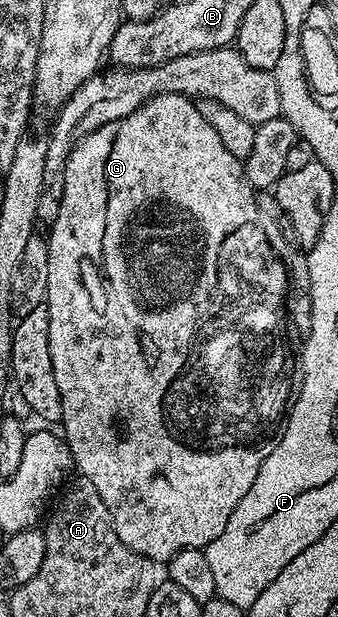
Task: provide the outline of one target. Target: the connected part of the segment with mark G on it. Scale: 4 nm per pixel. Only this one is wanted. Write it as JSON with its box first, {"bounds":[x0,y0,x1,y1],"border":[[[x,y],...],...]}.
{"bounds":[45,94,297,563],"border":[[[184,94],[157,96],[149,100],[137,112],[117,120],[113,124],[105,124],[97,128],[91,135],[81,139],[72,150],[68,164],[65,166],[64,190],[57,198],[59,211],[55,214],[55,223],[51,226],[51,234],[46,235],[47,251],[49,252],[49,276],[45,283],[47,299],[45,305],[49,312],[49,356],[53,356],[53,376],[57,376],[57,392],[61,392],[61,408],[63,409],[62,433],[68,449],[71,450],[74,469],[84,478],[88,478],[97,488],[97,496],[105,504],[111,522],[115,525],[117,536],[134,554],[155,559],[156,563],[166,563],[177,552],[182,550],[198,550],[206,548],[210,542],[217,540],[221,532],[225,532],[225,524],[229,524],[229,516],[233,516],[233,508],[241,504],[245,492],[253,488],[253,480],[257,480],[257,472],[264,460],[271,455],[273,448],[281,440],[283,430],[287,426],[287,416],[291,413],[291,403],[297,393],[296,383],[291,383],[291,358],[287,355],[287,338],[283,335],[283,318],[285,322],[285,307],[289,293],[287,273],[281,260],[273,252],[269,240],[265,240],[265,232],[259,223],[259,209],[255,206],[256,190],[249,184],[243,171],[243,162],[225,144],[221,144],[221,136],[209,128],[205,116],[201,116],[198,105]]]}

